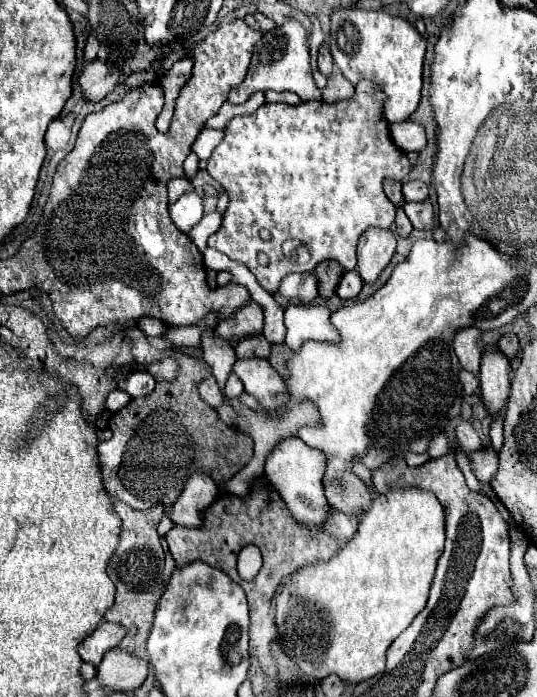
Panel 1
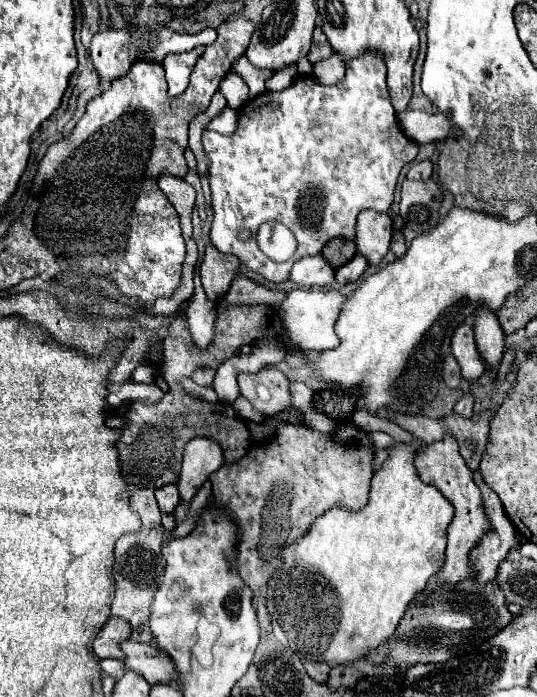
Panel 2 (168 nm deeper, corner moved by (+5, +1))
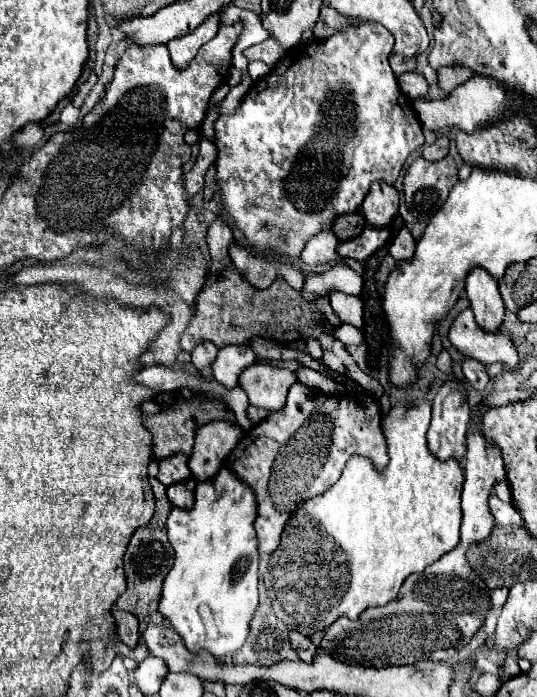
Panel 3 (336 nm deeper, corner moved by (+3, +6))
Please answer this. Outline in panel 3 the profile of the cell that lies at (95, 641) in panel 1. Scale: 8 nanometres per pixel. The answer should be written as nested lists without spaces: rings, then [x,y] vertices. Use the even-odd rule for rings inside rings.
[[[114,608],[112,610],[112,616],[114,616],[114,622],[116,622],[116,630],[118,630],[120,640],[128,648],[134,648],[138,644],[138,638],[140,638],[136,616],[130,614],[130,612],[122,612],[120,608]]]

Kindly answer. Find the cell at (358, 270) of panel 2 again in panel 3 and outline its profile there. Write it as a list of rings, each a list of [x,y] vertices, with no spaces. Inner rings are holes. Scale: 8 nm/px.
[[[364,228],[362,236],[356,236],[354,240],[340,244],[338,254],[342,258],[354,258],[358,262],[366,262],[388,240],[390,240],[390,228]]]

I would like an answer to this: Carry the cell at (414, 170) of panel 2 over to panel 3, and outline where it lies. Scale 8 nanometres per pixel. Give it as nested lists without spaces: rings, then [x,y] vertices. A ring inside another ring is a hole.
[[[440,136],[434,144],[430,144],[422,150],[422,158],[432,160],[432,162],[442,160],[446,154],[448,154],[448,136]]]

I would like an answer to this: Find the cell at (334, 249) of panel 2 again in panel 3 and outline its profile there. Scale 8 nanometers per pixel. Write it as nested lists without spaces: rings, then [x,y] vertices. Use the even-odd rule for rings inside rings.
[[[354,212],[354,214],[338,216],[338,220],[334,220],[332,232],[336,234],[338,242],[346,242],[346,240],[352,240],[354,236],[358,236],[364,228],[366,228],[366,220],[362,218],[360,212]]]

